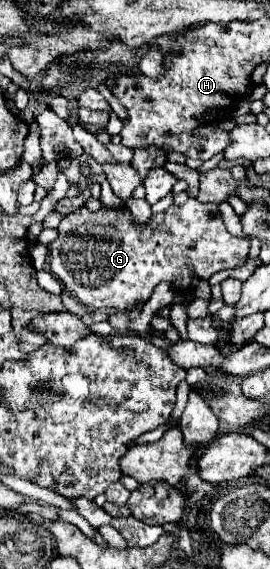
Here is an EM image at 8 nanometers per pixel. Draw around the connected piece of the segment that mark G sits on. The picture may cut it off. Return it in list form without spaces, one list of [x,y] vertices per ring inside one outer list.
[[[189,198],[183,206],[171,206],[171,208],[169,208],[167,212],[163,212],[163,214],[153,214],[151,220],[149,220],[147,224],[143,224],[143,226],[133,224],[133,222],[129,220],[127,210],[99,208],[97,212],[89,212],[89,210],[83,206],[83,208],[77,208],[77,210],[73,210],[73,212],[69,212],[69,214],[61,220],[61,224],[59,224],[57,230],[59,230],[59,238],[57,238],[55,242],[49,244],[49,254],[51,254],[51,258],[49,258],[49,268],[51,268],[51,272],[65,284],[65,288],[67,288],[81,304],[85,304],[85,306],[89,306],[89,308],[107,308],[107,306],[129,308],[129,306],[135,304],[135,302],[147,302],[147,300],[151,298],[151,294],[153,294],[153,288],[155,288],[157,284],[161,284],[161,282],[174,284],[173,287],[179,292],[188,292],[191,290],[192,280],[191,274],[189,274],[189,264],[197,270],[198,277],[209,280],[215,272],[219,272],[219,270],[223,270],[223,268],[237,268],[237,266],[241,266],[241,264],[247,260],[247,254],[249,254],[249,240],[231,236],[231,234],[227,232],[219,208],[217,208],[215,204],[201,204],[201,202],[197,202],[195,198]]]

